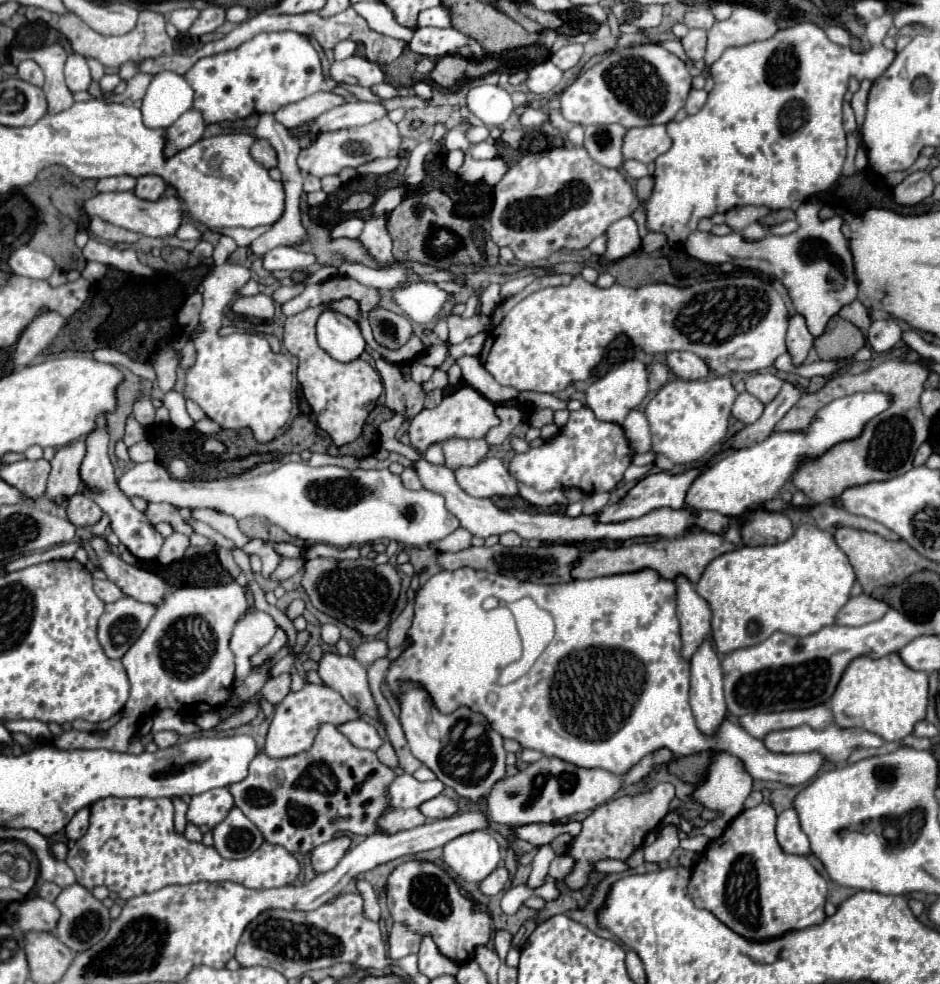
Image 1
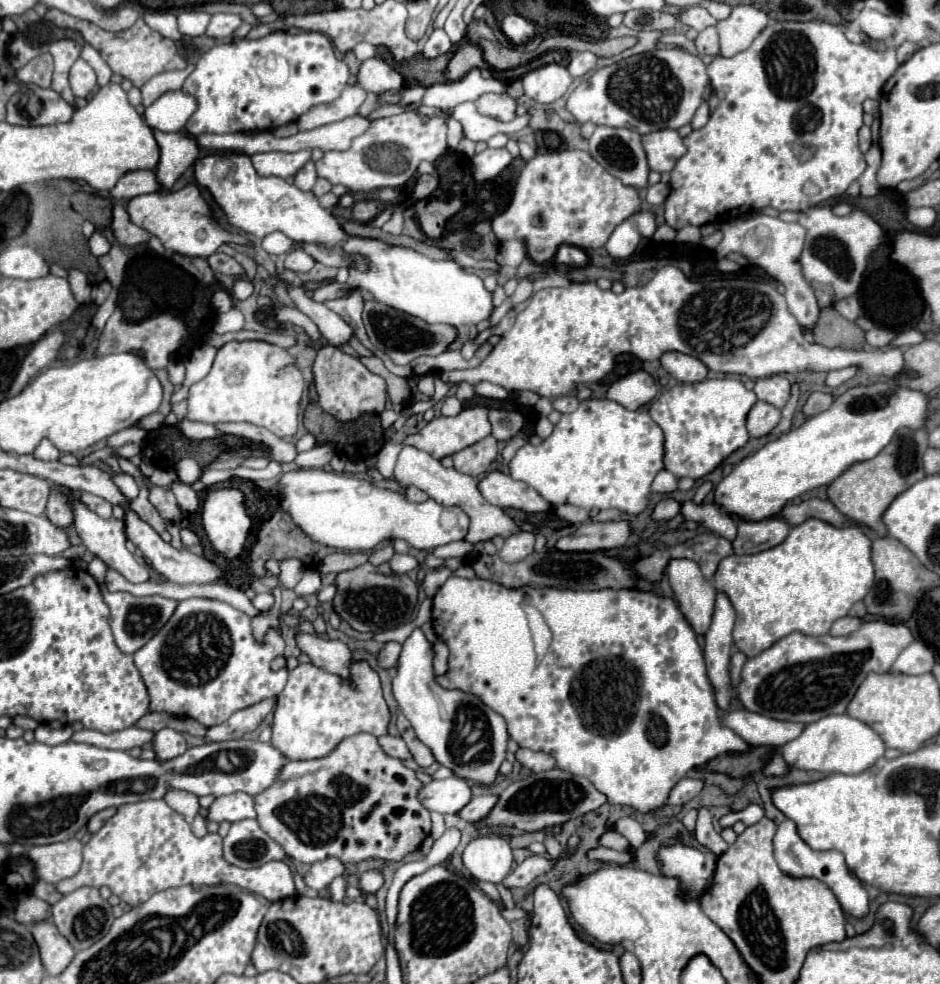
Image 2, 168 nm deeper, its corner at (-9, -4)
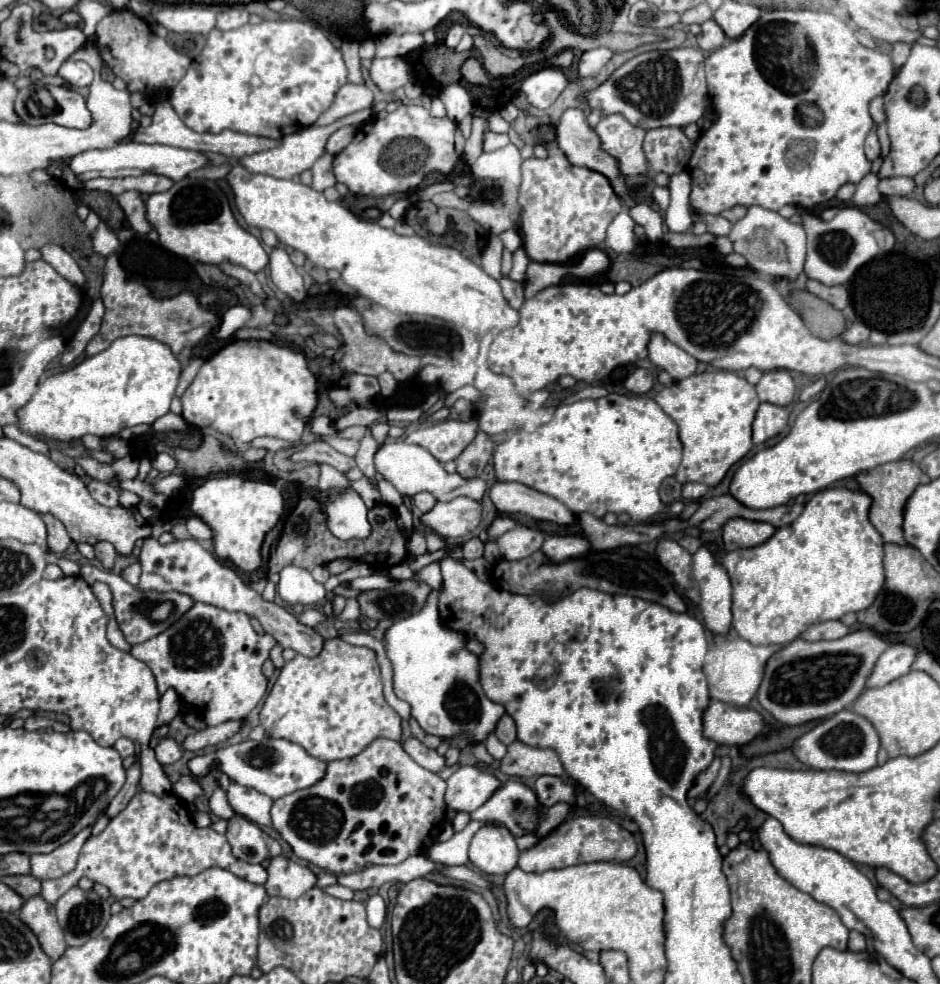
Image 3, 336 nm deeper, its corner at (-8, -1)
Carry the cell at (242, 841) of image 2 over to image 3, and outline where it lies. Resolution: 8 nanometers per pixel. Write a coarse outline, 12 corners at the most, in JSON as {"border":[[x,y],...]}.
{"border":[[242,816],[230,818],[232,854],[262,864],[282,854],[280,844]]}

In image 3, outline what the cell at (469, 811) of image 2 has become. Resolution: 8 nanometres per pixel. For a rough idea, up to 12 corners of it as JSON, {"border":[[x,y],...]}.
{"border":[[506,782],[470,816],[514,836],[536,834],[544,808],[532,788]]}

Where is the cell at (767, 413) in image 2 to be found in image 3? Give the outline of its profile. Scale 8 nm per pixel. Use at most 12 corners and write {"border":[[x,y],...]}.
{"border":[[762,404],[752,426],[754,444],[788,426],[788,410]]}

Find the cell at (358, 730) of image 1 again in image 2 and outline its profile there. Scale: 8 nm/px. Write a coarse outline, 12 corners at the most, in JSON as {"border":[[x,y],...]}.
{"border":[[393,735],[377,737],[389,757],[411,757],[405,741]]}

